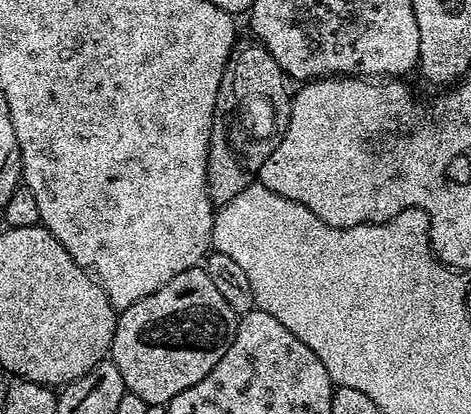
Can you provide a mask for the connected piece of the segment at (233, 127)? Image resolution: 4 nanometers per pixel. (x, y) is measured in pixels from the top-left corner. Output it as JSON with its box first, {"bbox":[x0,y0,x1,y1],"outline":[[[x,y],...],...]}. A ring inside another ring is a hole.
{"bbox":[227,42,293,170],"outline":[[[252,42],[236,53],[231,66],[231,86],[235,89],[235,110],[227,118],[229,144],[237,153],[237,159],[246,169],[259,170],[267,158],[279,146],[283,134],[293,117],[291,81],[285,71],[271,58],[271,54],[260,42]]]}

